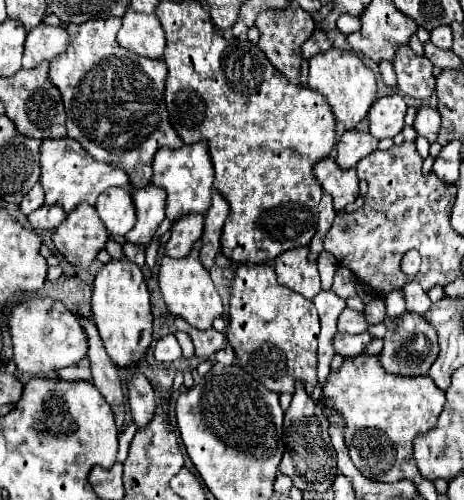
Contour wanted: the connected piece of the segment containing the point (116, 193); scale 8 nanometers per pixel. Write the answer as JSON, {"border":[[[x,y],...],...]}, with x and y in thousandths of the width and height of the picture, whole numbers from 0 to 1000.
{"border":[[[231,376],[205,416],[239,472],[269,472],[291,452],[291,408],[269,376]]]}

